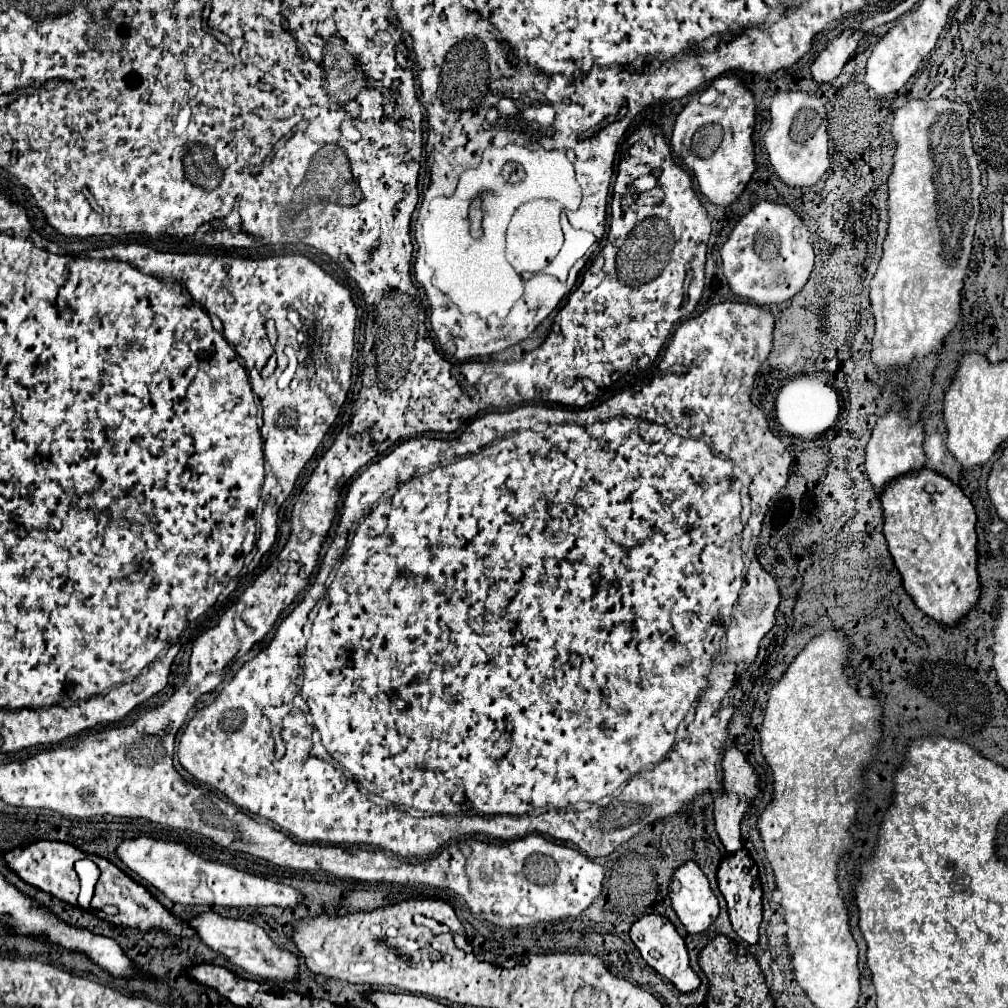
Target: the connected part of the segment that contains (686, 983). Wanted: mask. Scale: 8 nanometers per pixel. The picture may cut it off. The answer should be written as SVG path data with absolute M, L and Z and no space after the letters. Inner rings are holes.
M658 914L644 916L642 920L638 920L630 928L630 938L636 944L636 948L640 950L642 958L646 960L646 964L652 966L664 978L668 978L680 992L686 994L686 992L694 992L694 990L700 988L700 978L690 966L690 958L688 958L688 950L686 950L684 938L676 932L674 924L666 916L658 916Z

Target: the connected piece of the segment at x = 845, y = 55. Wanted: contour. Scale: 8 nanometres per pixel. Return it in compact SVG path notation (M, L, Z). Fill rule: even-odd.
M846 29L840 34L840 38L834 38L828 48L816 58L812 64L812 76L818 84L832 82L844 68L844 64L850 60L850 56L855 53L859 41L865 36L860 29ZM850 30L856 30L850 35Z

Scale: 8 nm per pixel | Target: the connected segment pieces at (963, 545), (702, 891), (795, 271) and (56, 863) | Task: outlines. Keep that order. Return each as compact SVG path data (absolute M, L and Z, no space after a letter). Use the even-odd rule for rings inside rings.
M922 468L918 474L906 474L906 478L898 478L898 482L890 484L890 490L880 498L884 508L884 536L888 540L890 554L894 564L904 580L904 590L912 596L914 604L928 614L938 624L952 628L958 626L976 606L982 594L980 576L976 570L978 564L978 534L976 534L976 512L970 498L950 482L948 478ZM932 484L934 492L928 492L926 486Z
M696 862L680 866L670 882L672 908L690 934L706 932L720 914L718 898Z
M774 202L756 204L730 232L722 246L724 276L732 292L756 306L792 300L810 280L814 270L814 248L804 222L786 206Z
M40 840L36 844L30 844L26 848L16 848L12 852L6 852L6 862L16 874L26 880L28 884L54 894L56 898L78 906L78 890L80 890L80 878L74 870L74 862L80 858L88 858L86 852L74 848L72 844L66 842L50 842L50 840Z

